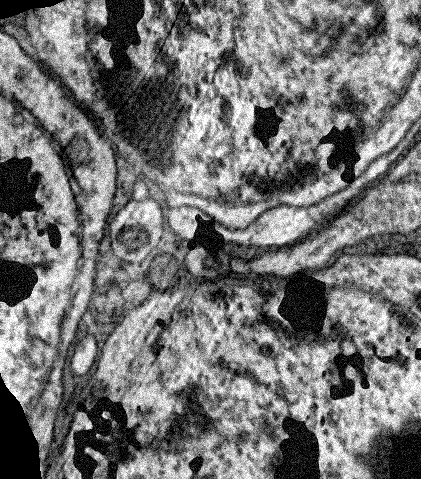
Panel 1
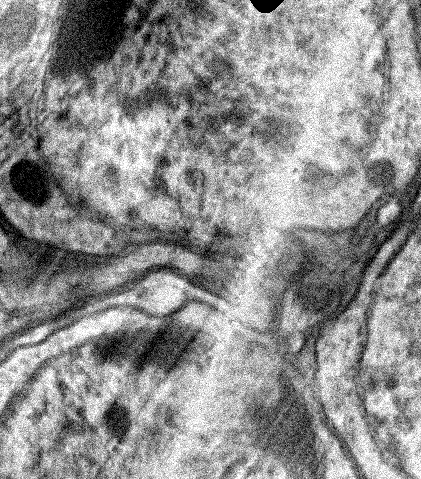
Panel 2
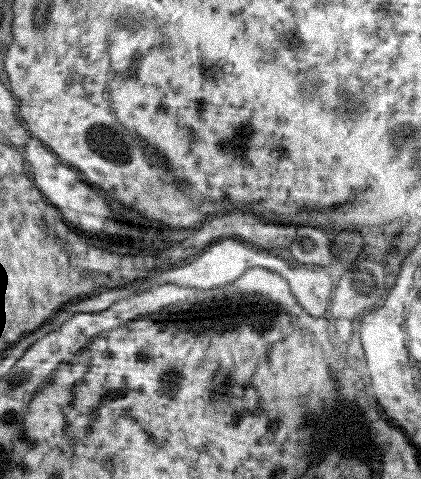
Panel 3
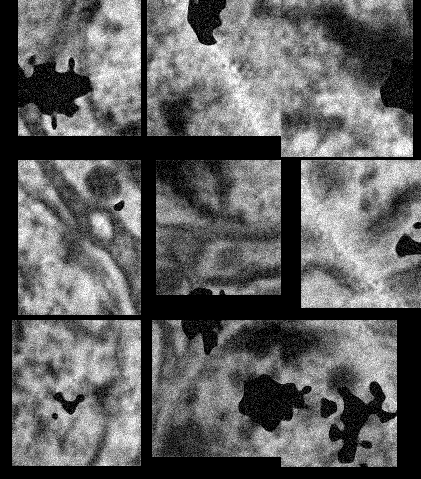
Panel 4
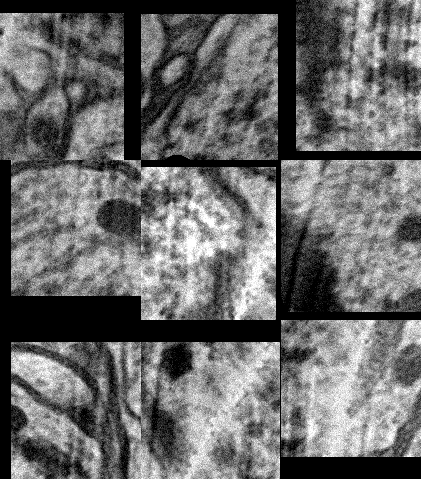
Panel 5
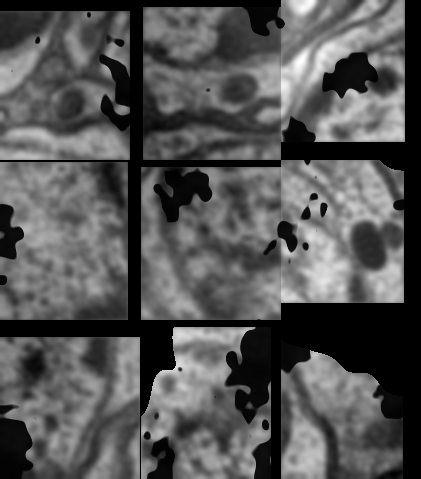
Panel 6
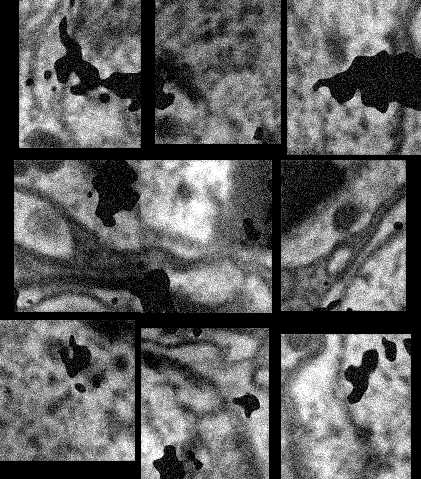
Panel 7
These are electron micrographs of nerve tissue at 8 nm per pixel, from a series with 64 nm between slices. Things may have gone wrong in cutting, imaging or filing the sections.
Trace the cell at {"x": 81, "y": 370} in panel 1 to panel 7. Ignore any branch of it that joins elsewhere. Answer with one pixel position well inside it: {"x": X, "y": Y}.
{"x": 339, "y": 261}

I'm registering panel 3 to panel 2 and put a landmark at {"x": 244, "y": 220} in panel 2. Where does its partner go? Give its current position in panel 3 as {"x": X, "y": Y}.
{"x": 323, "y": 198}

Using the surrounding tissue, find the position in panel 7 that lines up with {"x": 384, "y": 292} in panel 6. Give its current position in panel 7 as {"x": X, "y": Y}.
{"x": 75, "y": 188}

